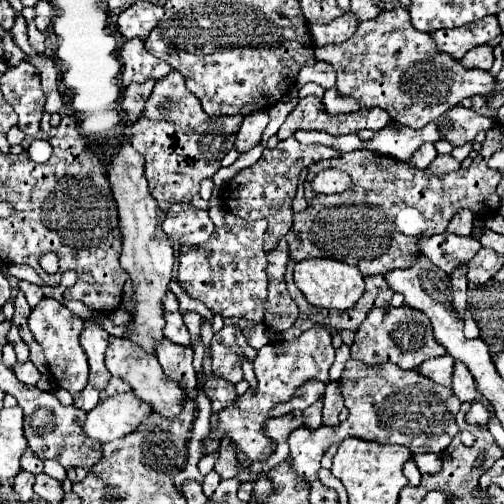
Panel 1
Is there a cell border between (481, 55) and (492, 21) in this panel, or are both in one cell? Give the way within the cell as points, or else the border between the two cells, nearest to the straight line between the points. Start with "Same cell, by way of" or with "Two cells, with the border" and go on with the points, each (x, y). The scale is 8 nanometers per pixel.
Two cells, with the border (460, 61), (464, 57), (464, 54), (472, 50), (472, 48), (475, 48), (476, 46), (483, 46), (484, 44), (489, 44)

